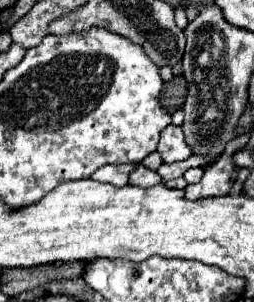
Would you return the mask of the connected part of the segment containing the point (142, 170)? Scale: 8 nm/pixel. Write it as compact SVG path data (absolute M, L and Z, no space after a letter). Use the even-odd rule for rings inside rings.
M139 164L137 170L133 170L131 176L129 176L129 184L149 188L149 186L161 184L161 176L157 172L153 172L153 170L147 170L143 164Z

